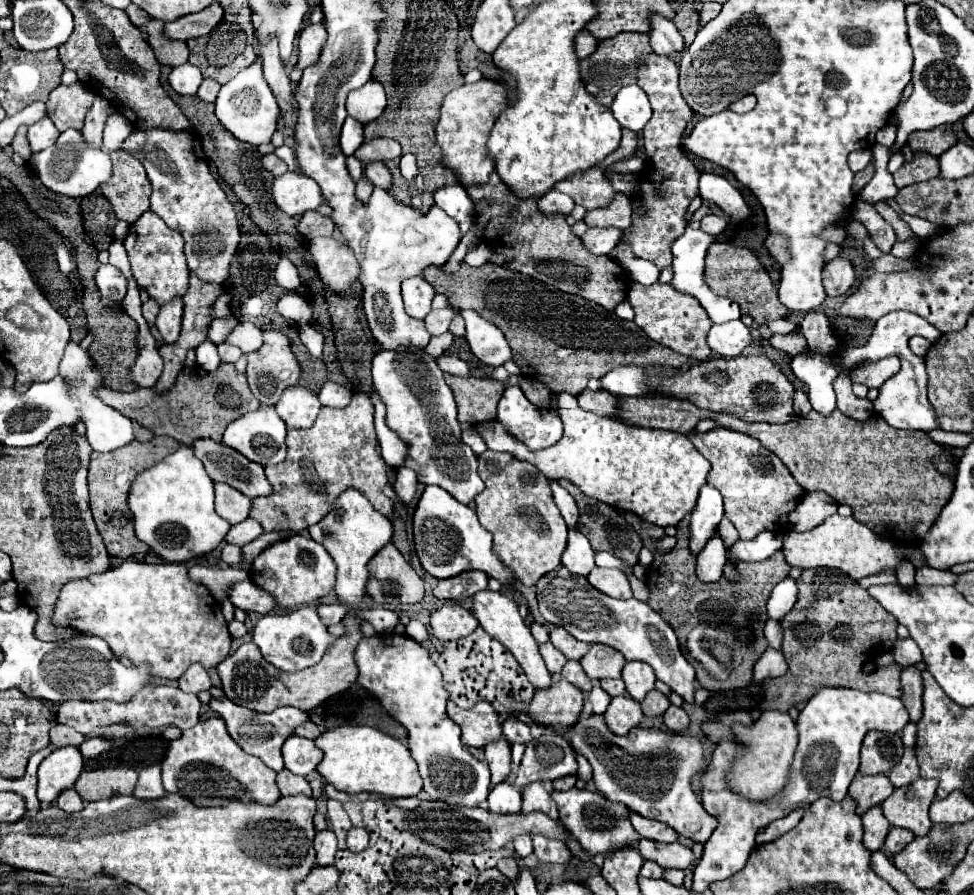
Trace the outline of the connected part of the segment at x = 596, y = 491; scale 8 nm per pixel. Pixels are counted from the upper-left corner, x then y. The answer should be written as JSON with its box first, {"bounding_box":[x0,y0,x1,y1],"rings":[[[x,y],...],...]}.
{"bounding_box":[476,393,710,527],"rings":[[[568,393],[558,395],[558,413],[560,413],[562,423],[564,423],[564,437],[554,447],[548,447],[548,449],[542,449],[536,453],[528,451],[526,445],[518,443],[510,433],[506,433],[506,429],[498,421],[482,423],[482,427],[476,427],[476,429],[484,437],[488,449],[508,451],[514,457],[536,465],[548,479],[554,479],[554,481],[568,479],[576,487],[580,487],[580,491],[584,495],[594,497],[594,499],[608,503],[612,507],[632,511],[638,517],[642,517],[658,527],[678,525],[694,509],[696,499],[698,499],[698,491],[706,483],[710,463],[706,461],[706,457],[702,453],[696,451],[696,447],[690,443],[690,439],[686,435],[674,433],[674,431],[670,433],[670,431],[662,431],[662,429],[634,427],[634,425],[626,425],[622,421],[616,421],[612,417],[600,417],[600,415],[582,411],[576,403],[576,397],[568,395]]]}

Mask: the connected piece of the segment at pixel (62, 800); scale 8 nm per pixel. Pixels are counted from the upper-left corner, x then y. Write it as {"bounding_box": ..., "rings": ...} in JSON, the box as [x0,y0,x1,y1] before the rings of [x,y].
{"bounding_box":[56,787,84,813],"rings":[[[72,787],[66,789],[66,791],[62,791],[62,793],[58,795],[56,805],[58,805],[60,809],[64,809],[66,813],[76,813],[76,811],[84,809],[84,801],[82,801],[82,797],[80,797]]]}

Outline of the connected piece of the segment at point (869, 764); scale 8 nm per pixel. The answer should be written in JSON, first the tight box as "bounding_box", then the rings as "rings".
{"bounding_box":[862,731,904,775],"rings":[[[870,731],[862,743],[862,775],[880,775],[890,773],[894,765],[900,763],[904,755],[904,745],[900,735],[886,735],[882,731]]]}

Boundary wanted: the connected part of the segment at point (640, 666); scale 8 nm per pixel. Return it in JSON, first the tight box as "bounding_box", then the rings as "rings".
{"bounding_box":[622,661,656,701],"rings":[[[628,661],[624,665],[624,671],[622,671],[622,681],[626,683],[626,693],[632,699],[642,701],[646,697],[646,693],[654,689],[656,675],[648,663]]]}

